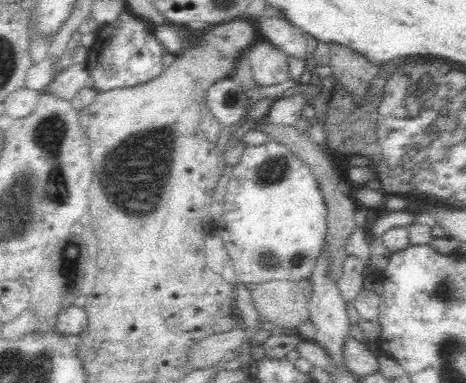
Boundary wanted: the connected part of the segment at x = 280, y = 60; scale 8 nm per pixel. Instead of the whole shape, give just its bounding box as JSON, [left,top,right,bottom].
[244,40,292,86]

